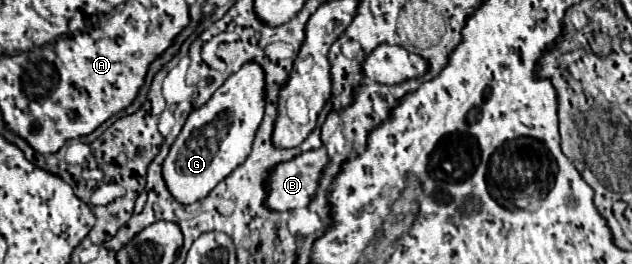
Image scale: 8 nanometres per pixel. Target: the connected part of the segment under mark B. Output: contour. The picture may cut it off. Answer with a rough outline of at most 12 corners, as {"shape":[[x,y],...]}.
{"shape":[[326,149],[300,153],[270,169],[264,207],[308,207]]}

